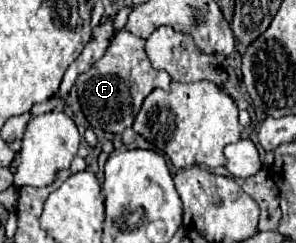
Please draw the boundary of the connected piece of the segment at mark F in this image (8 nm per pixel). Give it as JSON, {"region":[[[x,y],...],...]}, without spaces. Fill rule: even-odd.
{"region":[[[122,29],[114,35],[108,51],[102,59],[98,59],[90,71],[80,73],[76,79],[76,91],[82,105],[82,113],[90,121],[94,129],[122,133],[132,127],[136,113],[142,107],[142,101],[152,89],[170,89],[170,75],[166,71],[158,71],[150,65],[150,59],[144,51],[144,39],[132,35]]]}

